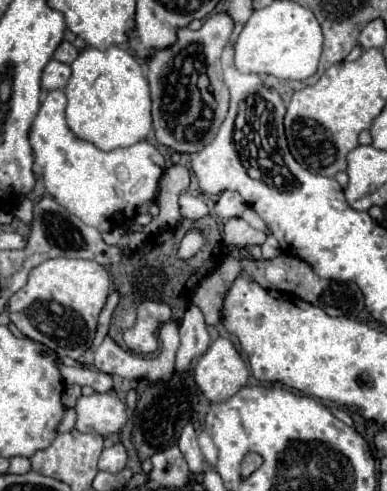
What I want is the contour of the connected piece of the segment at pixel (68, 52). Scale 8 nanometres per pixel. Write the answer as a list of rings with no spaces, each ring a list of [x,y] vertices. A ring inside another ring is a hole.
[[[62,41],[62,43],[58,45],[58,49],[54,51],[54,59],[56,59],[56,61],[62,61],[62,63],[68,63],[68,65],[70,65],[76,57],[78,57],[78,51],[76,51],[74,45],[68,43],[68,41]]]

